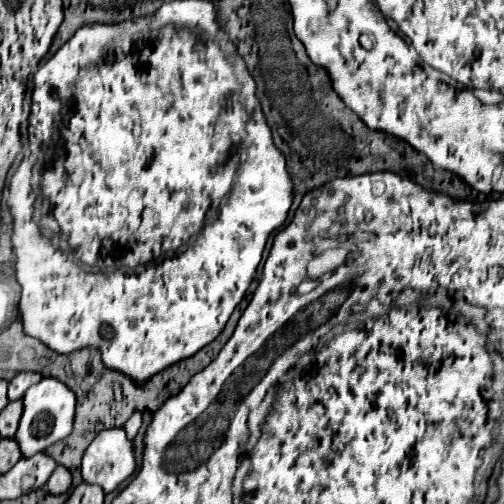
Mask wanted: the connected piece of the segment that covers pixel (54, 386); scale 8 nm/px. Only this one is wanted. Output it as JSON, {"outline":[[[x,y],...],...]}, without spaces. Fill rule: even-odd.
{"outline":[[[43,378],[37,386],[31,386],[23,396],[23,416],[17,430],[17,444],[25,458],[35,456],[37,452],[45,452],[47,446],[65,440],[73,430],[75,416],[75,394],[55,378]]]}

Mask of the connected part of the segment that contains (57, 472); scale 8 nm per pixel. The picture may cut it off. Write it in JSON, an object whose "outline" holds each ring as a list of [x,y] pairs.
{"outline":[[[57,466],[53,470],[53,476],[49,476],[45,486],[47,486],[49,494],[63,494],[63,492],[67,492],[69,486],[71,486],[71,472],[65,466]]]}

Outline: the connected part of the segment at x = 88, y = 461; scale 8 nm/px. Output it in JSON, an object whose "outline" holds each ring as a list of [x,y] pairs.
{"outline":[[[111,428],[103,430],[95,436],[95,440],[89,444],[83,456],[83,480],[87,484],[97,484],[105,492],[115,490],[127,476],[131,476],[135,470],[135,456],[133,456],[133,444],[125,436],[125,430]]]}

